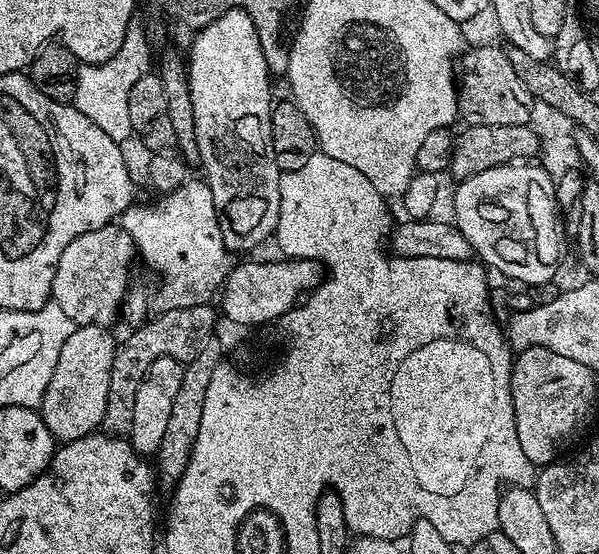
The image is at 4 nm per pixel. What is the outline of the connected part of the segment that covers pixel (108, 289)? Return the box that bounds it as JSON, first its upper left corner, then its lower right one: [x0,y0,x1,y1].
[51,223,136,327]

